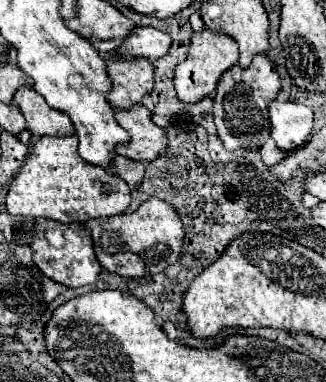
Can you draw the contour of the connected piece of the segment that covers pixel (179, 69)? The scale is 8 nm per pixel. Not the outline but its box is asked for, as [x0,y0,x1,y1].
[174,27,238,103]

